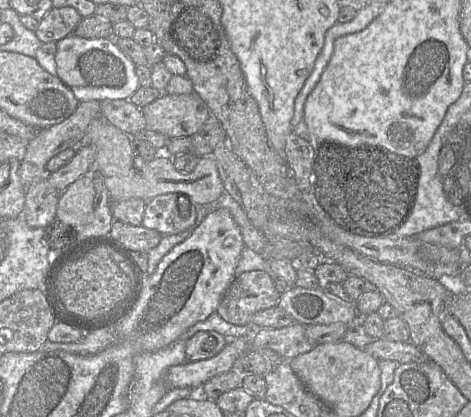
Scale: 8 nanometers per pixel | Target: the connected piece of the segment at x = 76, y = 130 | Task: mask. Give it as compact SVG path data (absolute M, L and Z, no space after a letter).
M101 101L79 102L76 110L66 120L37 131L28 143L25 156L19 167L19 176L25 192L33 182L48 177L50 173L47 173L46 164L53 156L67 148L77 148L79 146L91 121L97 117L101 117Z

